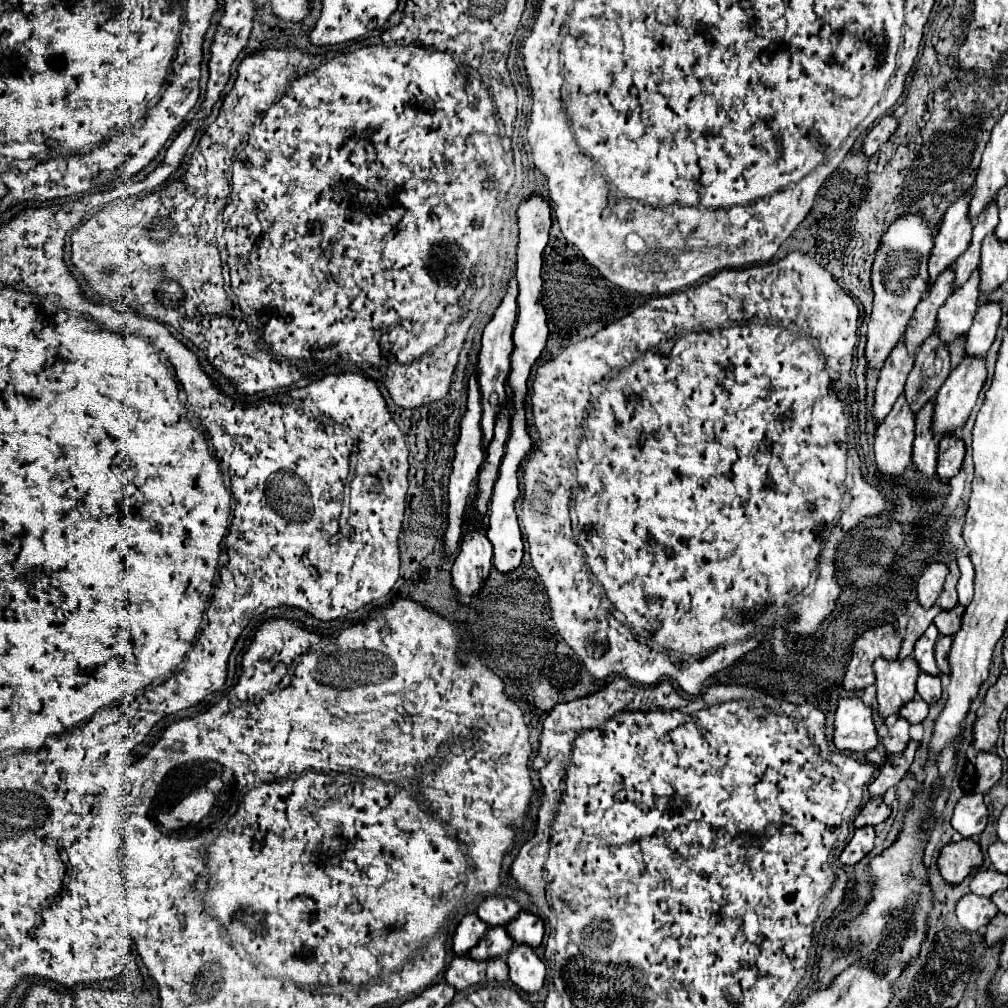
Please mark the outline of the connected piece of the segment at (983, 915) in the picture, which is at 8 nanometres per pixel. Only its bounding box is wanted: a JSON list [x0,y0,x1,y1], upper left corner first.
[956,892,998,932]

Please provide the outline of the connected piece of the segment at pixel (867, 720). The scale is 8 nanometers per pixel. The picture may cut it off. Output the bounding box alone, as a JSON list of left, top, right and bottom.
[834,698,878,752]

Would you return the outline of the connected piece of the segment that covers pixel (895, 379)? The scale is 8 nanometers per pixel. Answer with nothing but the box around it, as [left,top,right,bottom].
[872,340,914,422]

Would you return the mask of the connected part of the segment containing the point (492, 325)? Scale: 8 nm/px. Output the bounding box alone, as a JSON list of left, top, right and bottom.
[478,278,518,446]

